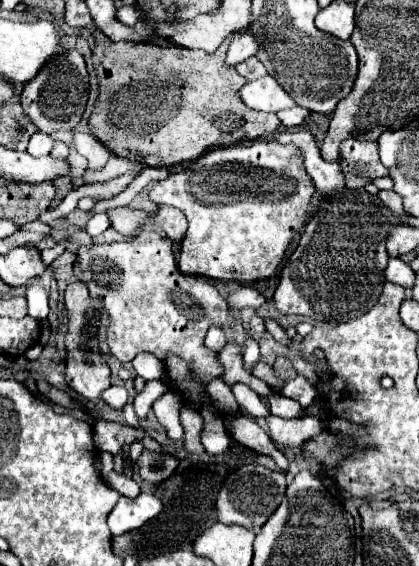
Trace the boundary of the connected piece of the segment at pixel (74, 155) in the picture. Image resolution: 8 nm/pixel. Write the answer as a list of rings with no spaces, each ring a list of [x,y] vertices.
[[[69,140],[69,156],[68,161],[73,169],[74,178],[72,180],[73,189],[77,189],[82,186],[81,183],[81,176],[83,175],[84,171],[87,169],[87,160],[82,157],[75,149]]]

